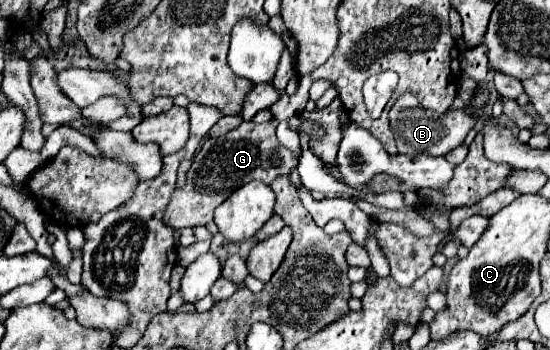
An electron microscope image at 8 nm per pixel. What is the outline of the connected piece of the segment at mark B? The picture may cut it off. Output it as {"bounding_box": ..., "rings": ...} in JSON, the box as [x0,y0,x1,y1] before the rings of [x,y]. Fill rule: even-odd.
{"bounding_box":[388,91,476,155],"rings":[[[412,91],[402,93],[394,101],[394,105],[388,113],[388,119],[390,119],[390,129],[392,129],[396,145],[398,145],[398,153],[404,153],[404,155],[448,155],[452,149],[456,149],[464,141],[466,133],[476,123],[476,117],[466,115],[464,109],[444,113],[444,115],[430,113],[430,111],[422,109],[416,95],[412,95]]]}

